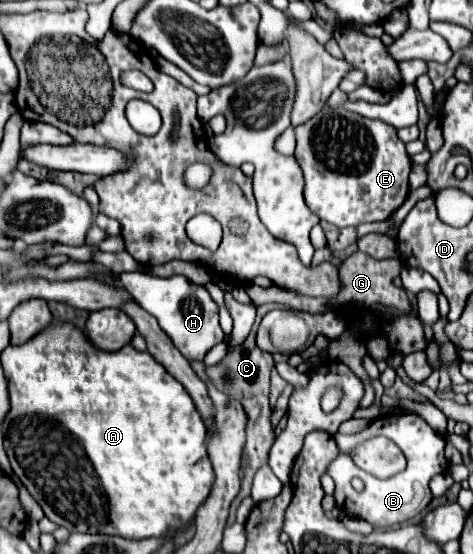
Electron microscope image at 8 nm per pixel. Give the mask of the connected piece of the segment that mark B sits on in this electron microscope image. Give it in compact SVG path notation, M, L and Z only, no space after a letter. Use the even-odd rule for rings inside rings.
M383 414L357 434L349 434L349 436L335 434L335 442L341 448L341 454L327 468L327 474L335 480L335 494L333 494L335 506L341 508L347 516L355 516L355 518L369 522L373 528L389 528L393 524L407 522L407 520L415 518L417 514L421 514L429 506L429 502L433 500L431 490L429 490L431 478L435 474L445 472L445 468L447 468L447 460L443 454L445 452L445 438L439 436L417 414ZM373 436L387 436L403 450L403 454L407 456L405 472L381 480L381 478L375 478L367 472L363 472L361 468L357 468L353 464L353 460L349 458L349 450L353 446L357 446L359 442L373 438ZM351 478L361 478L365 482L365 490L355 492L351 488Z

